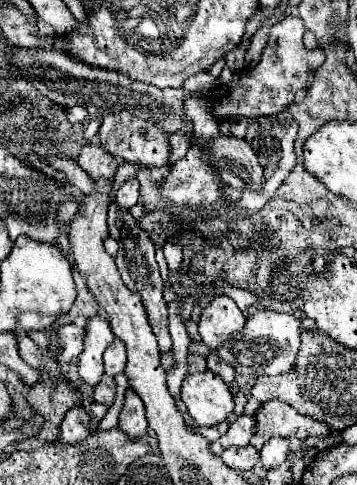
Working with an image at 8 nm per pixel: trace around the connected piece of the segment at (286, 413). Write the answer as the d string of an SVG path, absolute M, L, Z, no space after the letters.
M274 399L260 405L260 409L254 415L256 419L256 433L250 439L250 445L258 451L270 437L326 437L330 435L330 429L326 423L320 423L312 417L300 415L294 407L288 403Z

